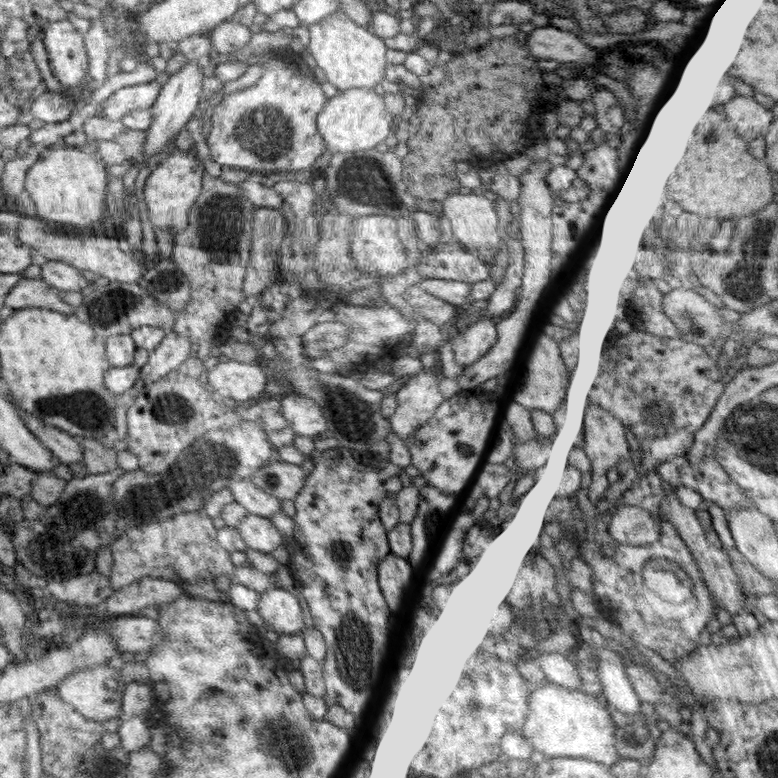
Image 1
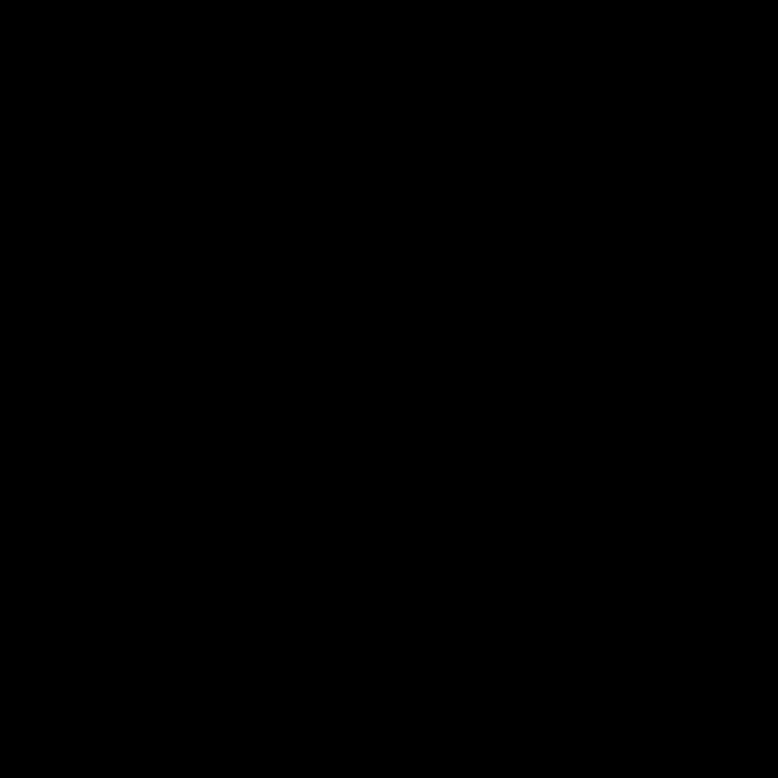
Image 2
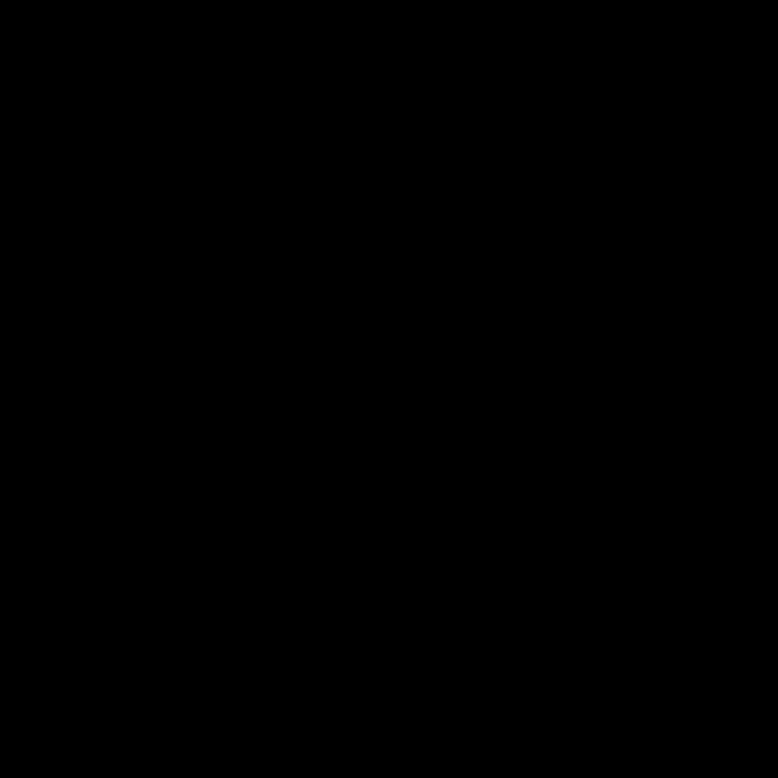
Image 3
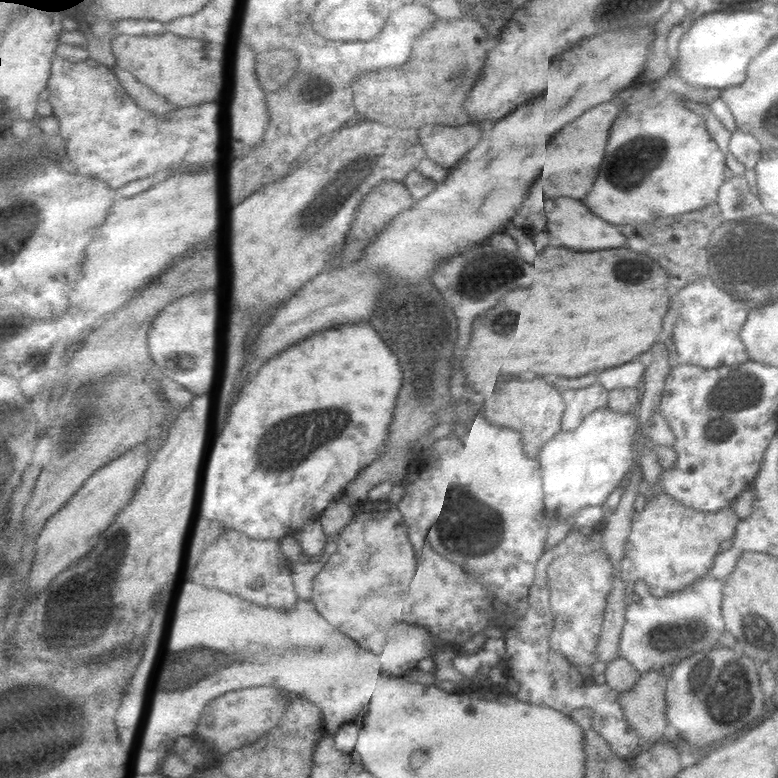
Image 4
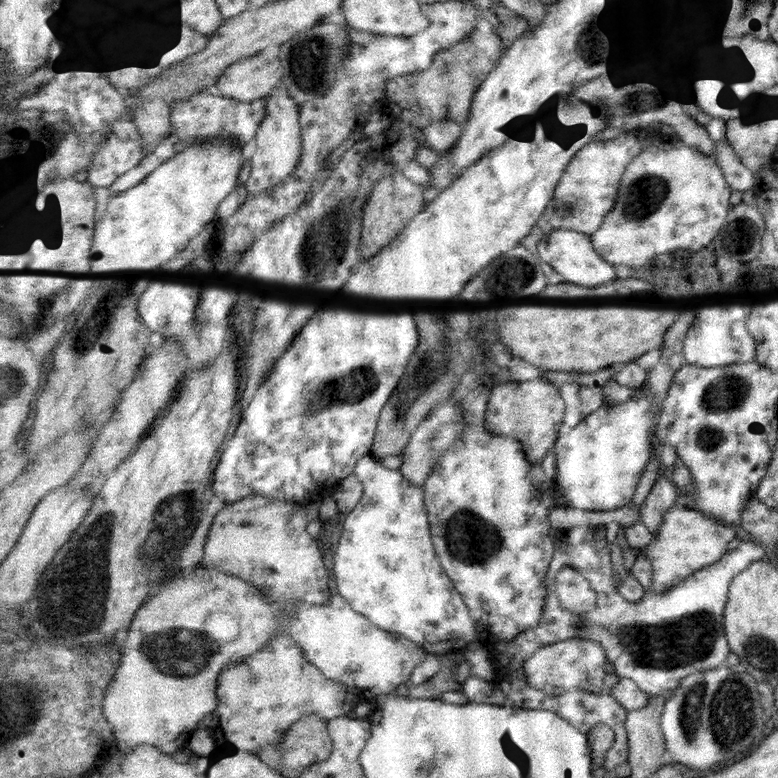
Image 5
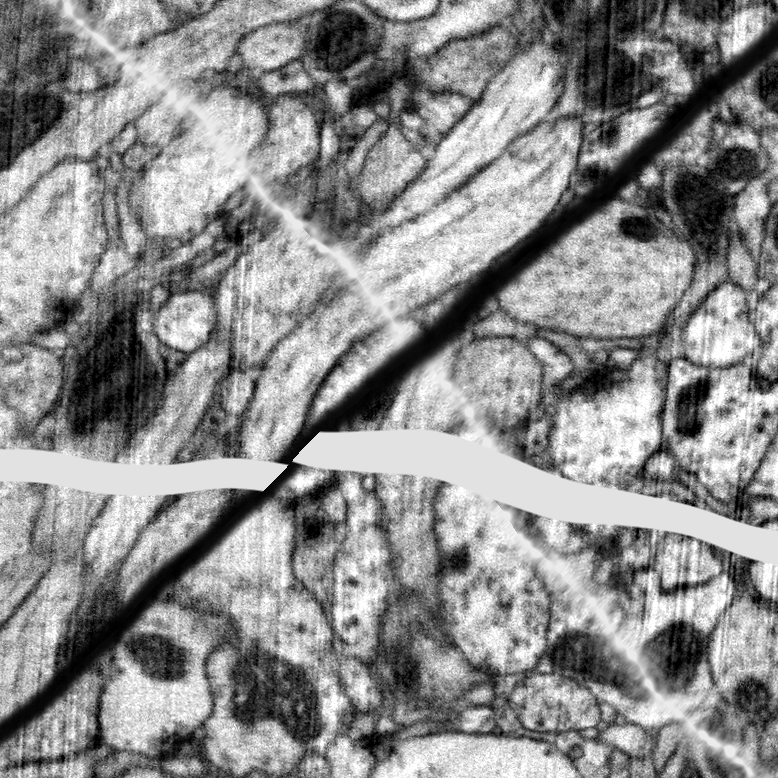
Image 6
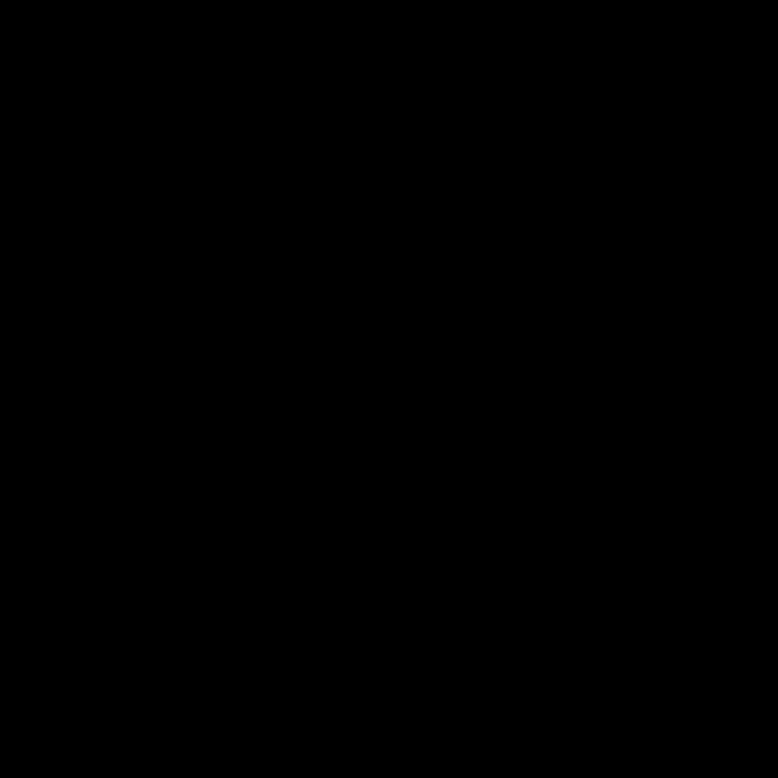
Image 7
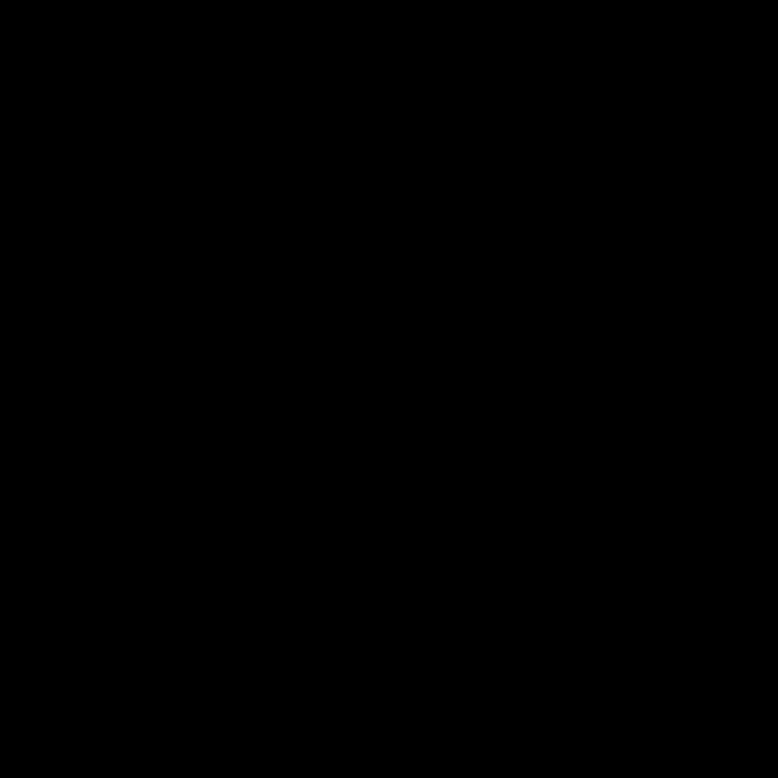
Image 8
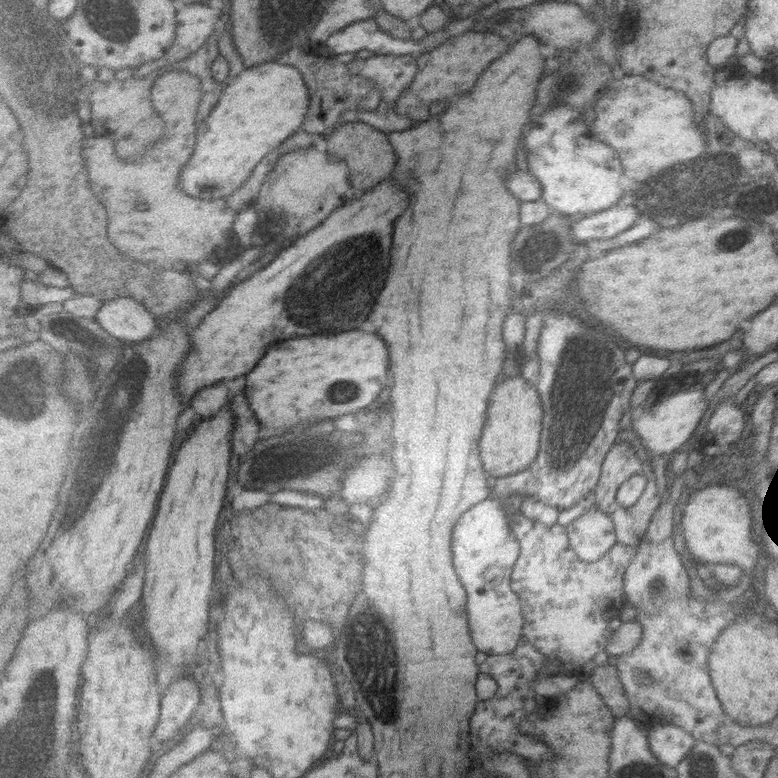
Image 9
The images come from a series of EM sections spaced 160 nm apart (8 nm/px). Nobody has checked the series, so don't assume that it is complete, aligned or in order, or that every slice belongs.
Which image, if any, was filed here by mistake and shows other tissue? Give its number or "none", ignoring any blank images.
1

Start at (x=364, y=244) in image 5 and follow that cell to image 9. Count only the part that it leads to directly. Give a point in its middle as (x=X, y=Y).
(x=372, y=160)

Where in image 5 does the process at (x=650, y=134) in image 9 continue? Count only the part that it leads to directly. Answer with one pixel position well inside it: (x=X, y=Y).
(x=591, y=187)

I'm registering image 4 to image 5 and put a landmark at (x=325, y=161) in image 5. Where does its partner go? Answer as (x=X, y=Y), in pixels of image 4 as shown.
(x=299, y=160)

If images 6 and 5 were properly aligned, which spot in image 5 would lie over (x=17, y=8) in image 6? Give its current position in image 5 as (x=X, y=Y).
(x=7, y=38)

